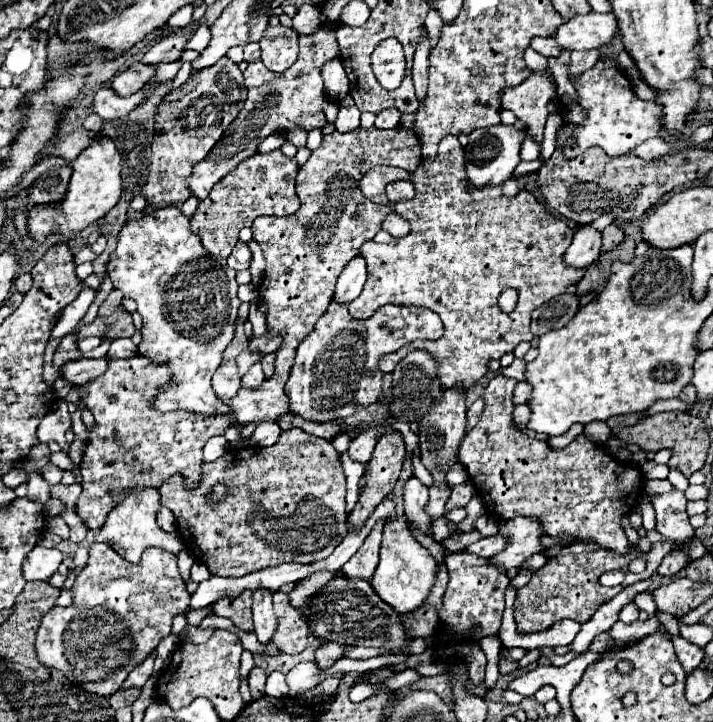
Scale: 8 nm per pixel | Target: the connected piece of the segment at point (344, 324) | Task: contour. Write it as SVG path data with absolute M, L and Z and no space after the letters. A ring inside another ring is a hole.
M331 302L329 310L321 316L315 330L297 348L295 364L285 386L285 392L291 400L289 412L311 422L331 422L367 408L377 400L383 386L379 358L397 352L401 346L417 338L437 340L441 334L441 320L437 314L425 308L383 306L373 318L357 322L347 312L347 306Z

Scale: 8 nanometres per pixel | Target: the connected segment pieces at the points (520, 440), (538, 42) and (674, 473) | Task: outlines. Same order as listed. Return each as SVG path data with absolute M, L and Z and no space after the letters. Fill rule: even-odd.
M501 374L489 380L483 394L483 414L459 448L459 462L483 498L487 514L499 520L533 516L543 522L549 536L561 538L561 544L569 544L577 538L593 540L599 546L625 554L629 540L619 520L627 516L639 500L639 468L619 464L607 456L603 446L593 444L585 436L577 436L565 450L553 450L547 442L519 432L511 416L515 408L511 402L515 386L515 378Z
M535 38L535 40L531 42L531 48L535 48L537 52L541 52L541 54L547 56L547 58L555 58L555 56L559 56L561 50L563 50L553 38Z
M671 470L669 472L669 478L667 478L677 490L681 490L681 492L685 492L687 488L689 488L689 480L679 472L679 470Z

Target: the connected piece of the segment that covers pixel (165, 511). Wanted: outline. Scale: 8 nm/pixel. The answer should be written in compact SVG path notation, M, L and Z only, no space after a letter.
M163 506L163 508L159 510L157 520L159 520L159 526L161 526L163 530L167 530L167 532L175 532L175 530L177 530L177 526L175 526L175 518L173 518L173 514L169 512L169 508Z

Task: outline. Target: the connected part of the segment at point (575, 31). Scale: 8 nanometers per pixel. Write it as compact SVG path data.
M581 14L565 22L555 40L565 50L591 50L611 44L617 34L617 20L613 14Z

